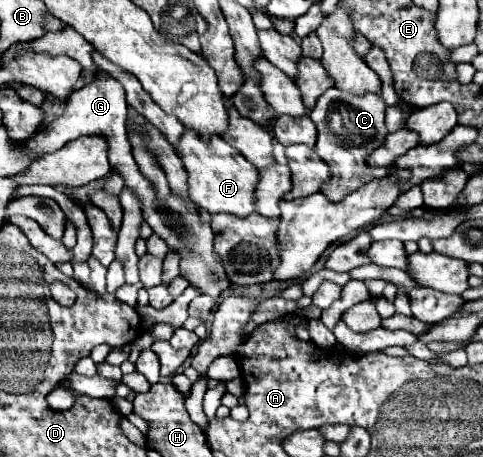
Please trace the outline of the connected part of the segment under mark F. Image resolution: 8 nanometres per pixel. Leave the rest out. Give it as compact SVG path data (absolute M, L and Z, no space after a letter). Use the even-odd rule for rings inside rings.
M191 129L183 131L183 137L173 145L175 153L183 161L183 167L187 171L187 185L189 185L189 197L193 203L197 203L207 213L233 213L239 217L247 217L255 211L255 185L257 185L257 169L251 165L235 147L227 145L219 135L211 135L207 143L201 141L199 133L193 133Z

